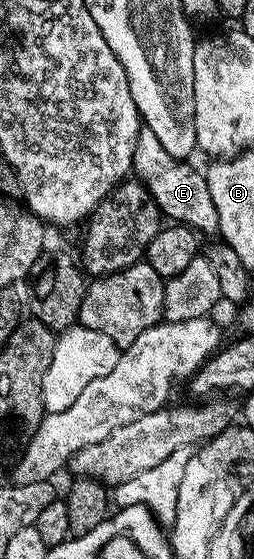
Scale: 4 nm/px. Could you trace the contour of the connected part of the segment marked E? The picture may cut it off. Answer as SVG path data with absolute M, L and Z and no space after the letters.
M143 127L137 132L132 176L145 184L147 191L161 208L162 214L170 222L185 225L198 235L216 234L219 230L219 211L215 211L207 179L200 168L192 169L189 164L188 160L172 157L163 147L163 143L155 139L155 131Z

